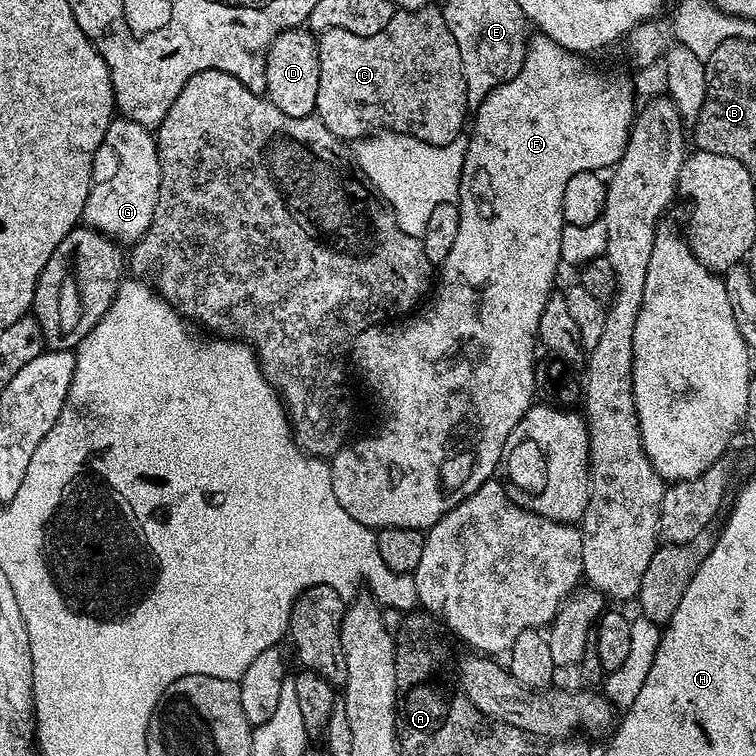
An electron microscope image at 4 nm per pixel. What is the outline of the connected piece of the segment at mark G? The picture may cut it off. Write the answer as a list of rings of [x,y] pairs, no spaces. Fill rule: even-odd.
[[[113,118],[104,135],[104,144],[112,147],[117,168],[105,180],[97,179],[86,198],[83,223],[103,236],[131,246],[150,230],[154,206],[158,206],[160,167],[155,135],[138,122]]]

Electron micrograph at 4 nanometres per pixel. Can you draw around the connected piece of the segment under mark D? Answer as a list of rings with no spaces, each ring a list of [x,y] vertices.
[[[307,27],[286,28],[272,39],[264,62],[266,99],[290,118],[306,118],[316,110],[318,98],[317,37]]]

